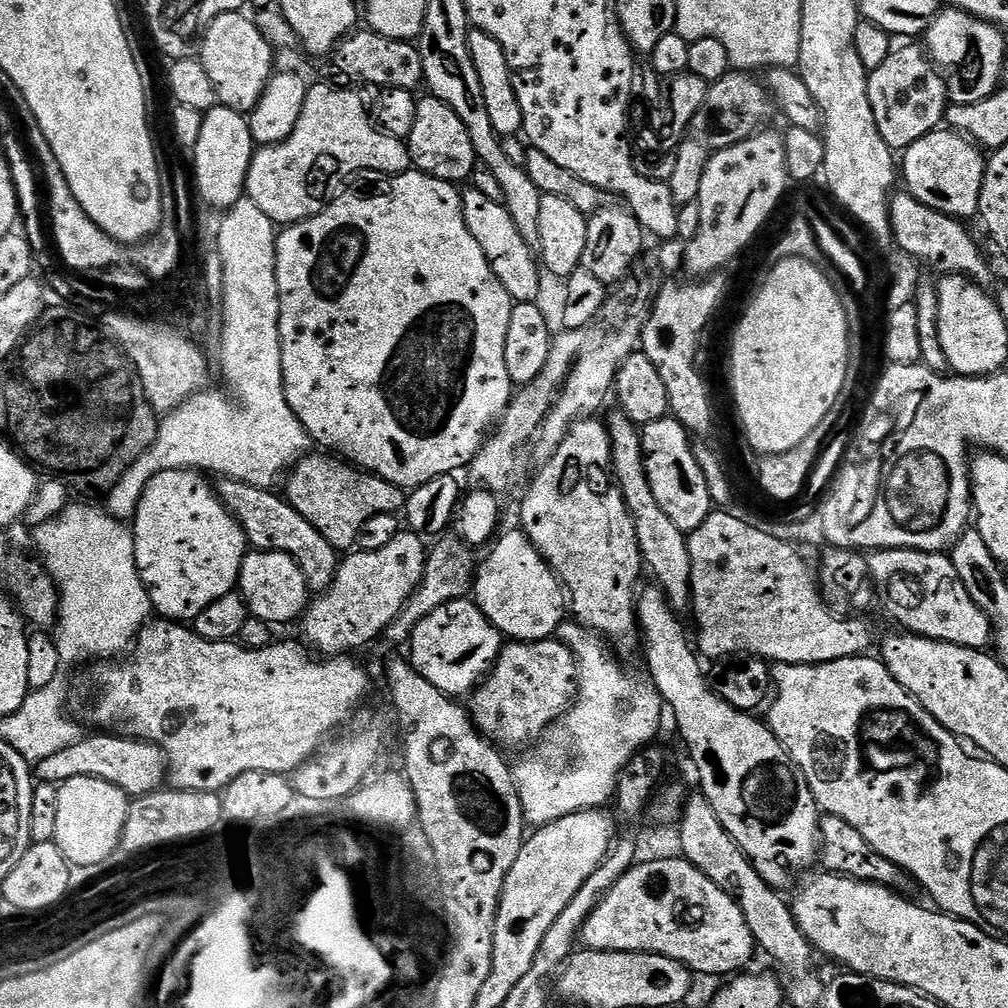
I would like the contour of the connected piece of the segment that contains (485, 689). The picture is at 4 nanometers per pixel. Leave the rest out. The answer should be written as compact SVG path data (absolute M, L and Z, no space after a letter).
M555 638L508 642L491 672L471 693L472 723L488 740L508 748L520 748L543 737L576 703L578 665L576 655Z

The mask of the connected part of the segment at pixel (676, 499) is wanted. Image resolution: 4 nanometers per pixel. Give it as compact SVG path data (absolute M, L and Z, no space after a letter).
M665 418L658 422L643 425L644 469L650 478L650 490L654 490L654 499L658 506L670 517L670 522L686 534L691 534L706 522L713 512L712 495L706 486L706 478L692 453L693 441L690 433L679 420Z

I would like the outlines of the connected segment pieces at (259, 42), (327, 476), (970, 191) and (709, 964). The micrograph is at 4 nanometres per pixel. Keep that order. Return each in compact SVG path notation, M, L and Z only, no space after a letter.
M243 11L227 12L214 18L214 22L202 33L198 58L206 66L210 82L214 82L217 101L223 107L247 114L260 101L268 85L268 79L274 74L274 49L266 42L266 38L262 38L255 19L248 17L247 20L244 15Z
M308 454L297 460L287 473L288 494L286 493L286 500L289 504L292 504L298 514L310 522L311 526L317 528L319 534L322 534L327 542L330 542L330 546L337 550L343 550L343 548L348 548L344 550L355 549L360 538L362 526L366 526L366 522L370 522L370 518L374 518L378 514L399 513L403 509L406 503L405 489L398 487L396 484L386 482L381 476L374 476L372 473L356 467L355 464L343 458L337 458L335 455L312 455Z
M937 130L918 138L902 152L902 184L917 200L942 214L968 222L980 211L986 156L968 136L955 130Z
M683 857L670 860L639 861L607 892L606 898L587 919L580 935L581 943L592 949L608 952L648 952L680 961L697 975L724 976L743 971L758 945L746 922L742 908L732 896L702 874Z

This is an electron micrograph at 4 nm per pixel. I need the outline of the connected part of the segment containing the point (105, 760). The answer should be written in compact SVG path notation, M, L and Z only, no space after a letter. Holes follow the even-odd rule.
M116 734L85 735L74 746L50 754L50 758L39 761L34 772L45 784L57 786L70 778L98 778L118 786L130 798L145 796L157 791L168 776L168 757L164 750L149 740L139 738L121 738ZM120 739L120 740L119 740Z

